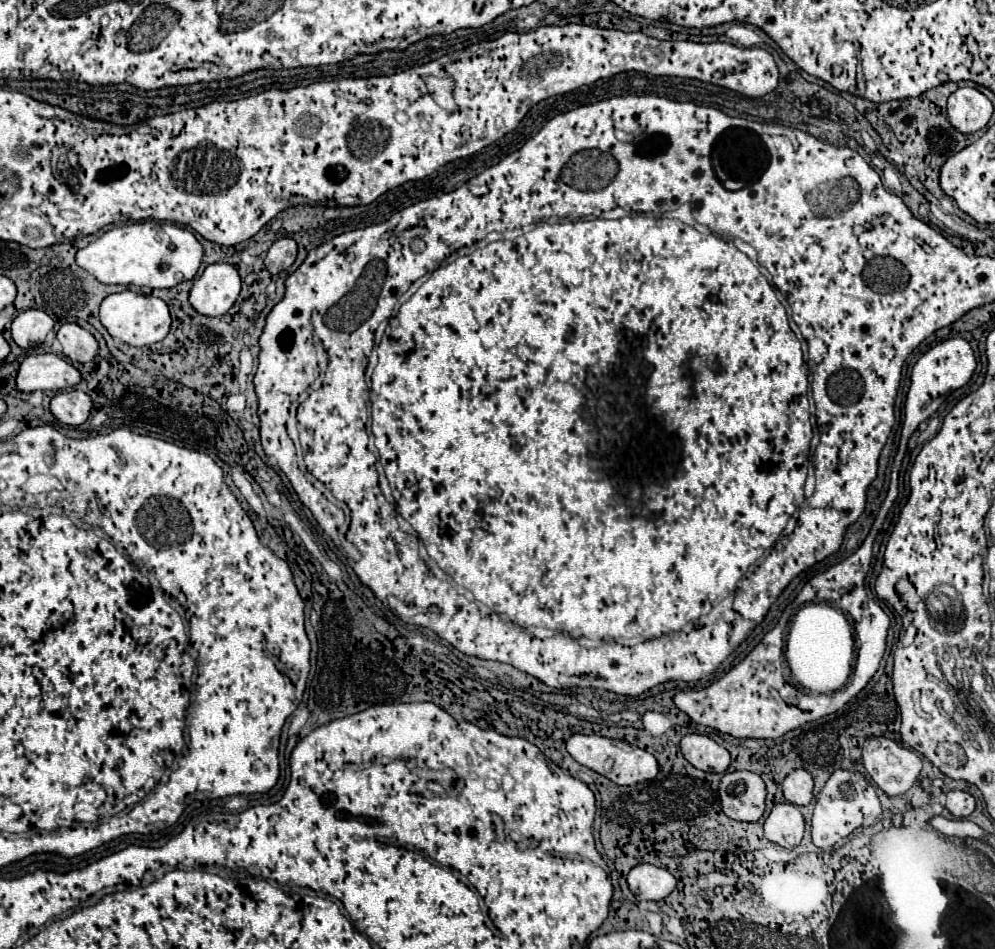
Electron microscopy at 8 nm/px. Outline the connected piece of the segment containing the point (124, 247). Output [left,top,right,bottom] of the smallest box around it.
[77,223,203,289]

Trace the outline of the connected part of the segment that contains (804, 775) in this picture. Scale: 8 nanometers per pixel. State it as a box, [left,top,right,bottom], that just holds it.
[783,769,813,805]

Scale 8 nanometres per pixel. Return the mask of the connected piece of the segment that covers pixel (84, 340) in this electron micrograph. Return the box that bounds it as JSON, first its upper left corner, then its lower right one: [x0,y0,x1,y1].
[57,323,99,363]

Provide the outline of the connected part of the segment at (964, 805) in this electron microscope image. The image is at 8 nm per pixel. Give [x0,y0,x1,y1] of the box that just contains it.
[945,791,975,819]

